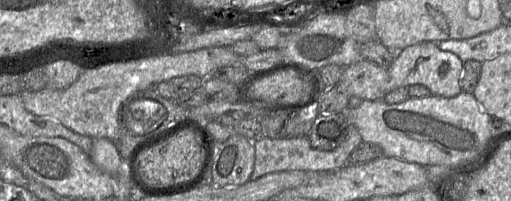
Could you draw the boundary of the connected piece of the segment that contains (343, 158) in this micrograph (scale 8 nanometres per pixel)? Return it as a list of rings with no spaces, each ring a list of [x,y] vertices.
[[[350,125],[347,138],[333,151],[312,148],[307,136],[263,138],[253,141],[255,161],[250,180],[283,171],[300,170],[308,173],[328,173],[338,170],[348,164],[350,155],[362,142],[359,132],[353,125]]]

